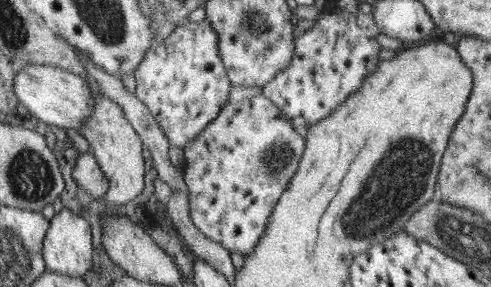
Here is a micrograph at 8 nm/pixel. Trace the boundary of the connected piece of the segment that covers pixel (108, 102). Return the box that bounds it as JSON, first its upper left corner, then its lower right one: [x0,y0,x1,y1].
[81,92,147,205]

